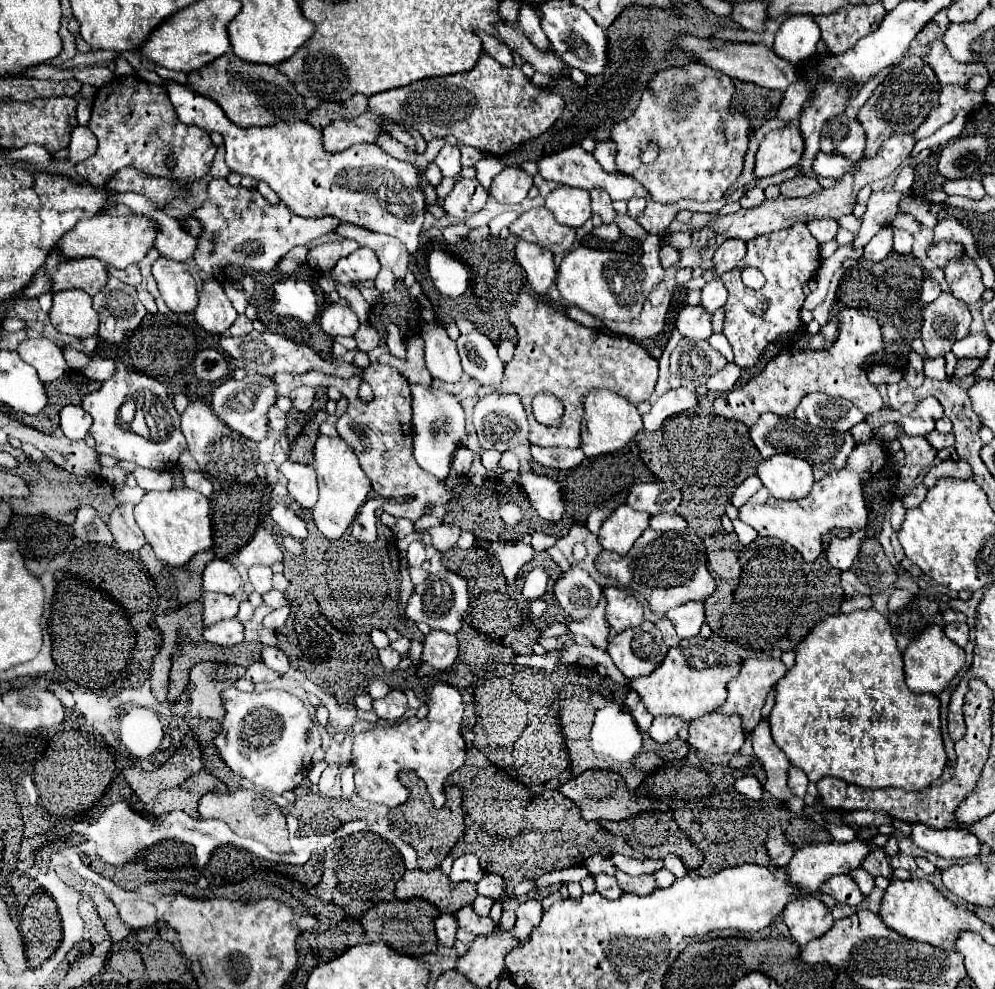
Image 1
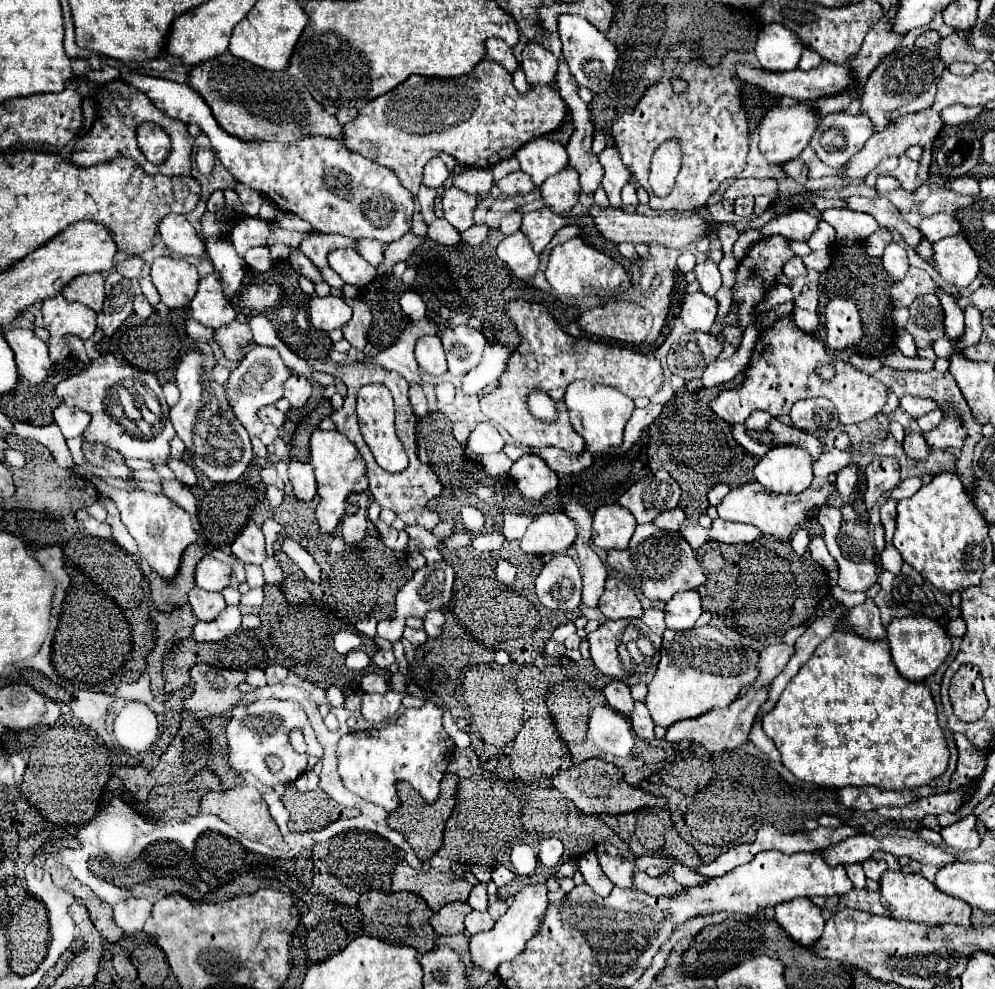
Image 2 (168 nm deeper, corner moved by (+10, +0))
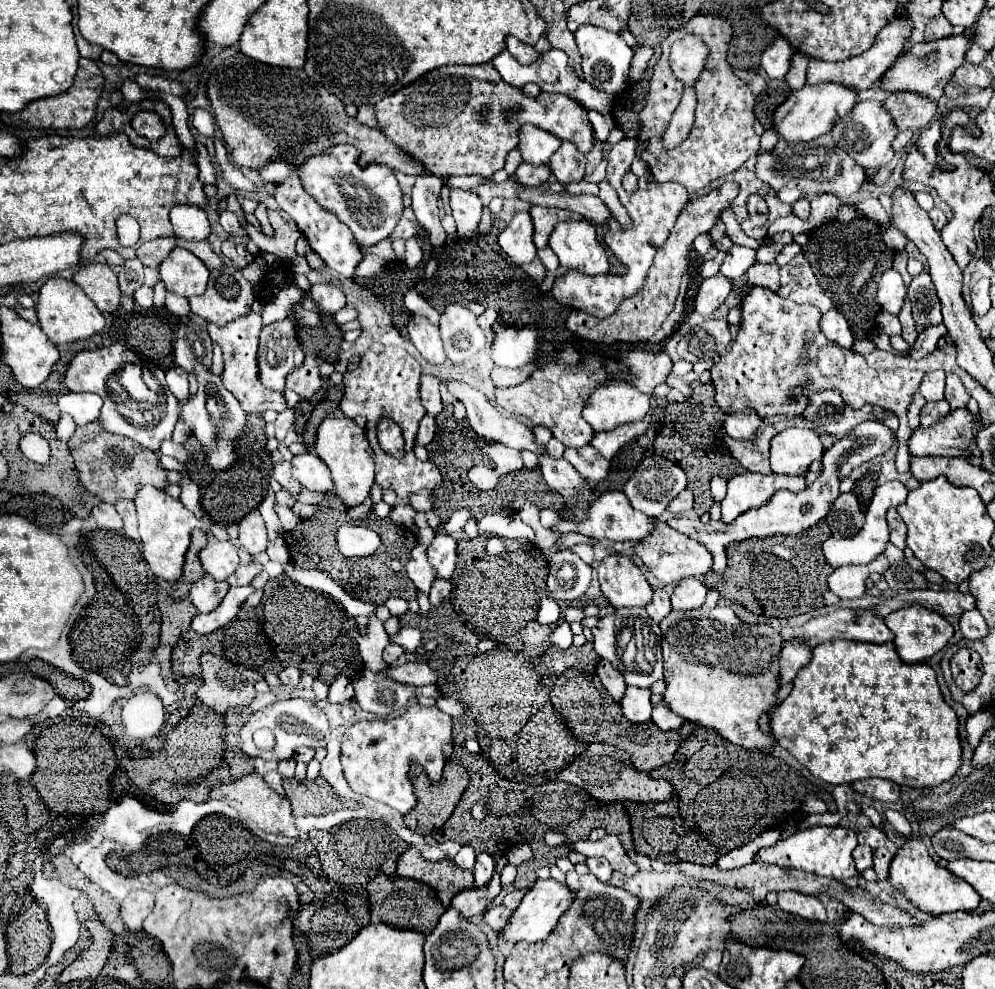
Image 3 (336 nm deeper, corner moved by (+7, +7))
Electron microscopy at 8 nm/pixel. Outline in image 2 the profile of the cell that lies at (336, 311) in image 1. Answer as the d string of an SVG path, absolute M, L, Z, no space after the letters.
M312 296L310 298L310 310L308 320L316 330L332 332L336 328L342 328L352 318L352 308L344 302L340 296Z

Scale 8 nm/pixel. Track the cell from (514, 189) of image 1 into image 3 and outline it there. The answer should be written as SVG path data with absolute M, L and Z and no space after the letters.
M521 163L519 169L515 171L515 177L521 185L527 187L537 187L549 181L551 177L551 169L549 165L531 165L531 163Z

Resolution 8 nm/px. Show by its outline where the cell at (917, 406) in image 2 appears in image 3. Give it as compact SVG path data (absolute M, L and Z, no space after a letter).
M942 369L927 373L919 387L919 393L927 401L941 401L945 397L945 379L946 373Z

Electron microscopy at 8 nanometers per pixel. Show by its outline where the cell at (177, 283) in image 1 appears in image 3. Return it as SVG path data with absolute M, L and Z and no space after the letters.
M175 247L169 253L169 257L161 263L159 273L165 287L177 295L193 297L205 293L209 269L199 257L183 247Z

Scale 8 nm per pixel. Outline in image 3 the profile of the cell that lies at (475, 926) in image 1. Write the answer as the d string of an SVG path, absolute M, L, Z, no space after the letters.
M495 905L495 907L491 907L489 911L485 911L483 921L485 921L489 927L493 927L495 931L501 931L501 929L505 929L505 925L509 923L511 915L513 915L511 909L507 909L507 907L503 907L503 905Z

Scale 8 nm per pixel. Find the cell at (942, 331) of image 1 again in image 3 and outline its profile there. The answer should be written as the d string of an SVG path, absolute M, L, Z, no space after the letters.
M921 271L917 277L913 277L909 285L909 299L913 303L913 319L917 325L927 327L941 323L941 303L927 271Z

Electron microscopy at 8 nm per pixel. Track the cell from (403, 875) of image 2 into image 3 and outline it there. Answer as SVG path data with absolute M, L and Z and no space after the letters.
M407 849L399 861L397 861L397 875L399 877L411 877L417 881L427 883L433 887L445 907L449 907L451 899L465 891L471 889L473 883L473 871L469 869L459 869L455 861L443 859L437 863L425 861L417 849Z

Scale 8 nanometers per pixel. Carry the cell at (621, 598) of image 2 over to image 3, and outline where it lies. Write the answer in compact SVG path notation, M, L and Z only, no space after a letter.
M613 553L605 557L599 567L599 583L603 595L613 607L643 607L653 591L645 579L645 571L637 567L627 555Z

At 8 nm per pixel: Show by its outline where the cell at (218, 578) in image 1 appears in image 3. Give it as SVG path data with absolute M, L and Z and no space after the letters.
M213 541L201 553L203 569L217 581L225 581L239 565L237 547L231 541Z

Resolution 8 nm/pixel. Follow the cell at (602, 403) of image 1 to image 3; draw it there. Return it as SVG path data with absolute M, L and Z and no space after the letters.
M609 381L591 393L583 417L595 431L611 431L623 423L639 421L651 405L651 395L623 381Z

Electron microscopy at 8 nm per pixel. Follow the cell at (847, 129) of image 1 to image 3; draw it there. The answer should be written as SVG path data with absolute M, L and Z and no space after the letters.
M859 101L845 119L835 123L831 135L833 135L835 143L865 169L879 169L893 159L891 143L897 135L897 127L889 115L889 111L879 101Z

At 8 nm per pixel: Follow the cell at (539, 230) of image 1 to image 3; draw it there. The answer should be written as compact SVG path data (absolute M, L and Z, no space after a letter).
M533 205L531 207L531 219L533 219L533 225L535 225L533 241L535 241L537 249L545 249L547 239L549 239L551 231L555 229L555 225L559 221L575 221L575 219L579 219L579 215L571 213L571 211L565 211L565 209L557 209L557 207Z

